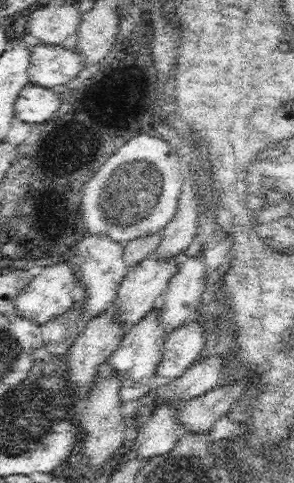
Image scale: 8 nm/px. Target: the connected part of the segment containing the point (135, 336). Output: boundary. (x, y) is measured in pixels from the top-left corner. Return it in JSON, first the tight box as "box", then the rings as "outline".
{"box":[107,305,173,404],"outline":[[[161,305],[156,307],[141,321],[137,321],[136,325],[129,327],[123,337],[122,345],[111,354],[107,361],[119,378],[120,398],[123,404],[136,401],[141,395],[148,394],[151,390],[149,384],[156,376],[157,366],[163,355],[165,337],[173,331],[160,322],[161,308]]]}

